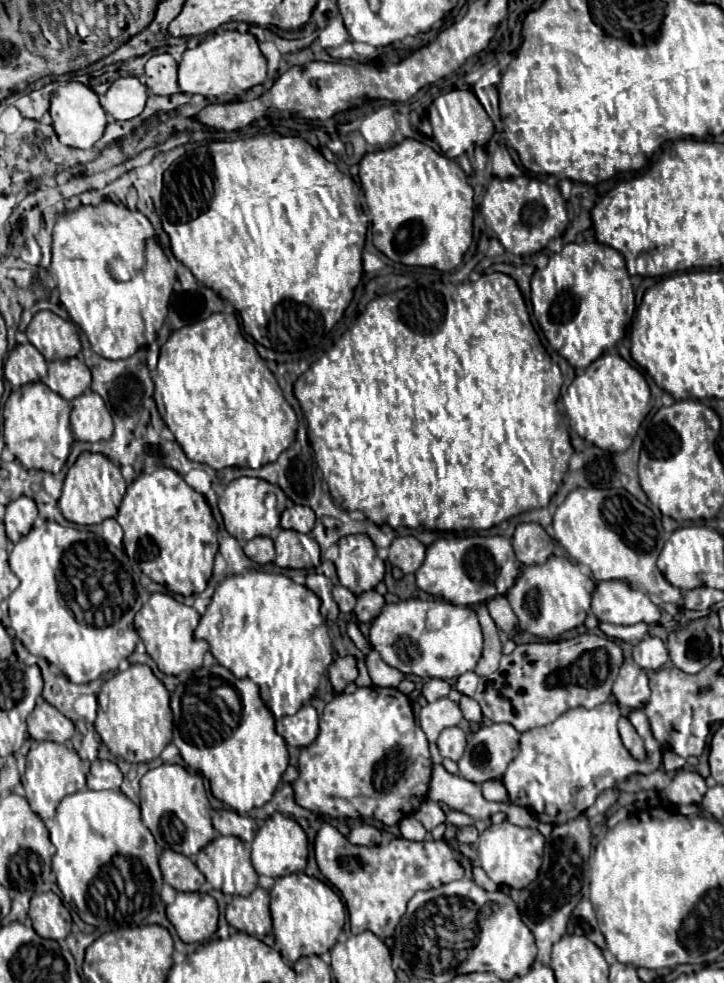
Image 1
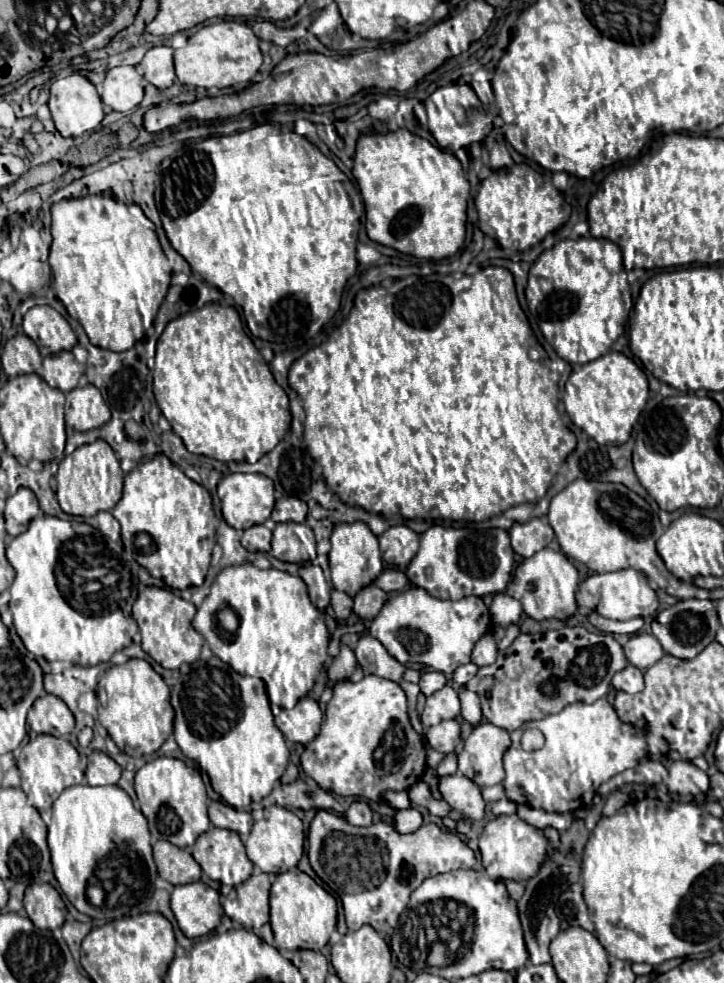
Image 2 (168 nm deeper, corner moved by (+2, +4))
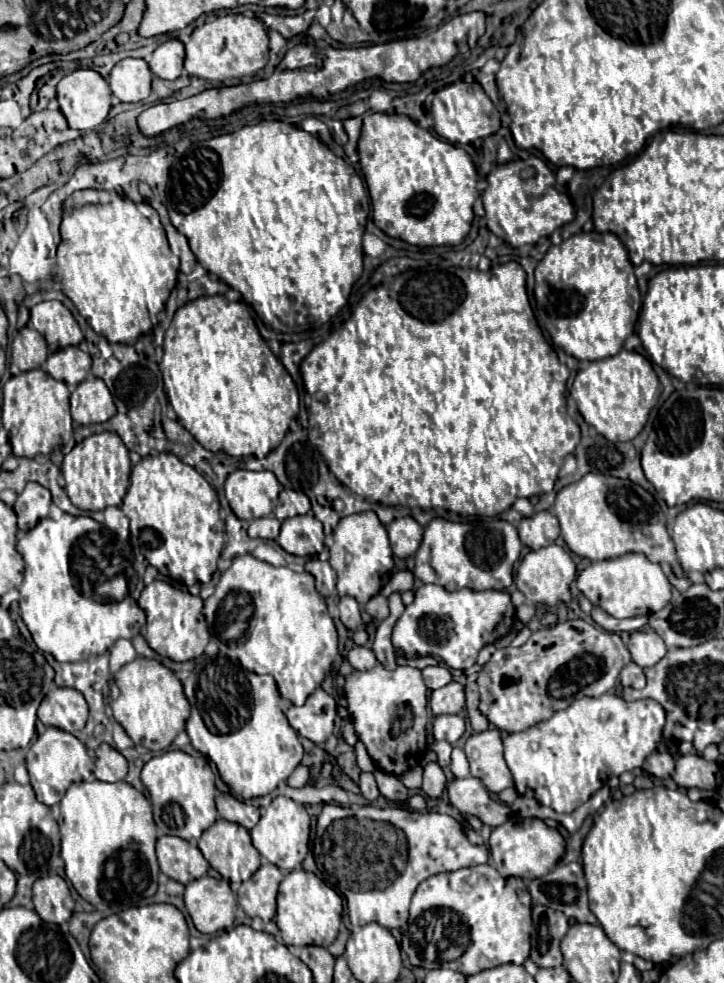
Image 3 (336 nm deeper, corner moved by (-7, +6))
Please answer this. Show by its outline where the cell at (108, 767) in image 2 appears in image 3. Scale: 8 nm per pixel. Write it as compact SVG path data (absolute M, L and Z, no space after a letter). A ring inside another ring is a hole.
M100 744L100 748L96 750L94 776L102 782L120 782L126 778L126 774L128 774L126 758L110 744Z

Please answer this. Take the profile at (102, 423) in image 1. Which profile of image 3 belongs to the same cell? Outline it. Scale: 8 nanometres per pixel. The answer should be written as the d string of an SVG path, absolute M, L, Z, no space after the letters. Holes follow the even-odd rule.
M100 378L80 382L72 392L70 402L72 402L70 410L72 410L74 422L82 426L106 422L116 414L112 396Z

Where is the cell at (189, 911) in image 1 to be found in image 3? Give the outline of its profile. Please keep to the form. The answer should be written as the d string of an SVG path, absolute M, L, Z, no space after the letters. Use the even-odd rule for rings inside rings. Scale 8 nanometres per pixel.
M210 876L192 880L186 884L184 902L196 930L202 934L214 934L234 924L238 904L226 880Z

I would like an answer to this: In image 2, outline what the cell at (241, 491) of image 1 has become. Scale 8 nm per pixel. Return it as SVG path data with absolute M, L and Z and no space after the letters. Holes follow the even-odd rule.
M229 474L219 482L225 522L235 530L263 524L273 510L273 482L263 474Z

